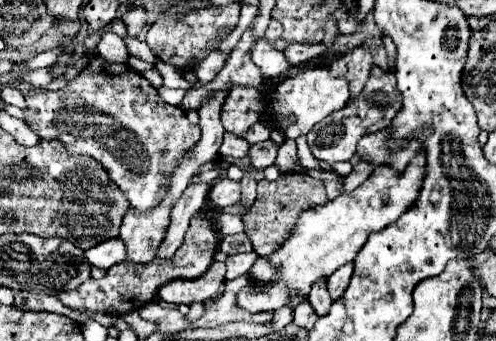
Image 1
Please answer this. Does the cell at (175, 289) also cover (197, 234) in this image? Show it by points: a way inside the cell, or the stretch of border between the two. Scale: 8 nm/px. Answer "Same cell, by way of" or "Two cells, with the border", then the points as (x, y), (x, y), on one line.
Two cells, with the border (158, 298), (159, 289), (166, 282), (175, 279), (193, 280), (199, 278), (208, 270), (210, 264), (215, 259)

